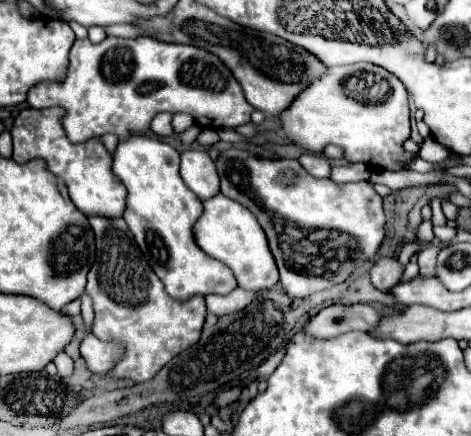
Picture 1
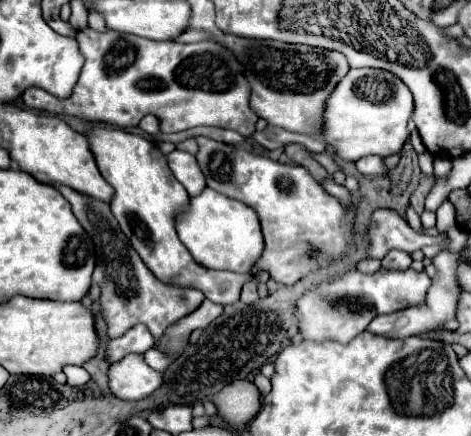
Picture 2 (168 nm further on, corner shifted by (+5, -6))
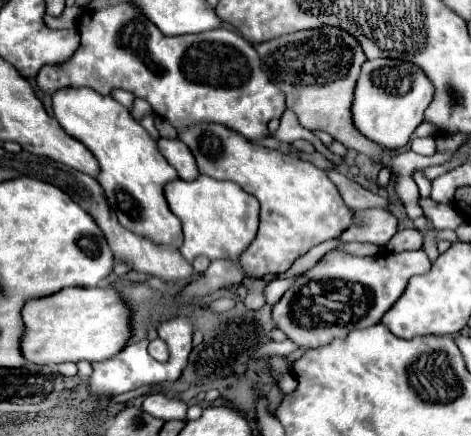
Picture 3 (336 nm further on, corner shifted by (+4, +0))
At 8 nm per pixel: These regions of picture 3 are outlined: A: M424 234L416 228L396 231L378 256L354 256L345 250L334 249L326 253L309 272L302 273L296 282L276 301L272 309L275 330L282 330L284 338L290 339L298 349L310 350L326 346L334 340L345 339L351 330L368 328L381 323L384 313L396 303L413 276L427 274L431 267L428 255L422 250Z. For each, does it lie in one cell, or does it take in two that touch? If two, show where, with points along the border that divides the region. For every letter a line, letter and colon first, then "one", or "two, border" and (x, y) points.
A: two, border (421, 249), (399, 252), (385, 251)

